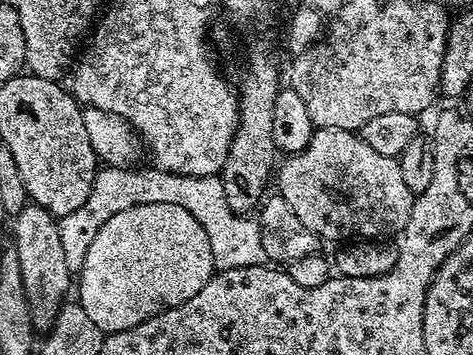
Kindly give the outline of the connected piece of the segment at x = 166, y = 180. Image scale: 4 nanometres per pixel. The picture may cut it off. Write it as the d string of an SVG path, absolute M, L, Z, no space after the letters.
M112 165L96 168L89 199L85 199L77 211L69 211L69 215L58 218L61 248L65 253L65 263L71 270L78 271L83 266L85 251L93 235L113 215L117 215L117 211L145 203L173 203L177 207L185 207L185 211L205 227L205 235L209 235L209 251L216 270L268 264L258 220L251 215L236 215L231 210L229 203L225 203L223 183L218 176L194 177L167 173L158 167L143 168L121 169Z

